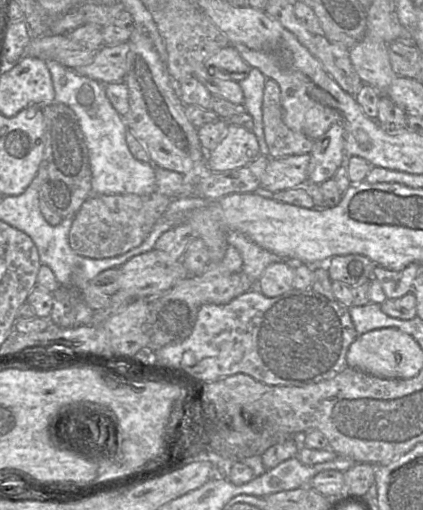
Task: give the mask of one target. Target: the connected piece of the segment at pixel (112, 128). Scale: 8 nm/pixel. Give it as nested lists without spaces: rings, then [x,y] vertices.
[[[45,60],[50,71],[55,91],[54,103],[62,103],[70,107],[76,114],[84,137],[90,151],[90,166],[92,171],[92,193],[93,196],[102,195],[148,195],[156,191],[155,167],[151,162],[141,162],[130,152],[126,143],[128,131],[124,117],[114,109],[106,96],[105,85],[82,76],[53,60]]]

